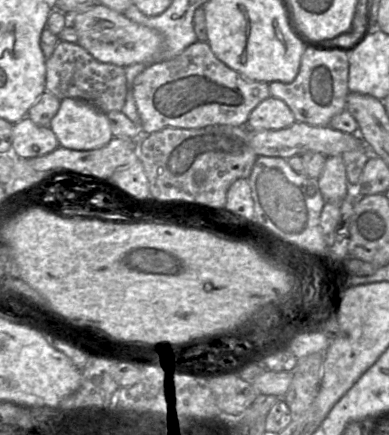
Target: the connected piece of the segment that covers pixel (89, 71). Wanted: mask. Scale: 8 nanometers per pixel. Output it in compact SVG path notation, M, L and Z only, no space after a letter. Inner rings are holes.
M59 40L49 58L46 59L46 91L59 100L74 98L91 103L104 113L121 111L127 95L124 67L102 63L94 59L78 43Z

